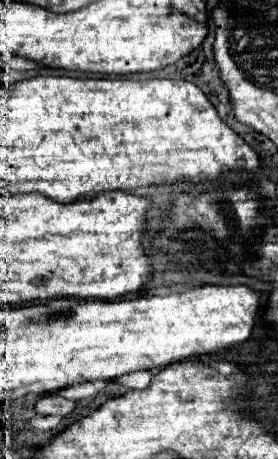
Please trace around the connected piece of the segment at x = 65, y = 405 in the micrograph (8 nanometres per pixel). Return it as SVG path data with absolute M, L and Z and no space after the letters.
M47 394L35 404L35 412L45 416L67 416L69 412L73 412L73 408L75 408L75 402L65 400L59 394Z

